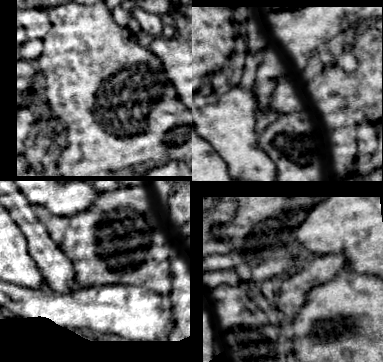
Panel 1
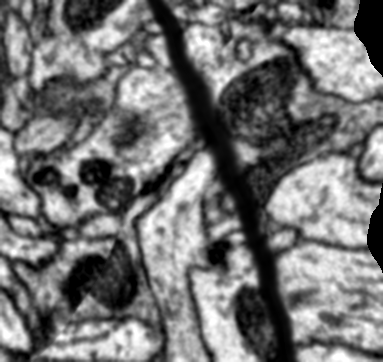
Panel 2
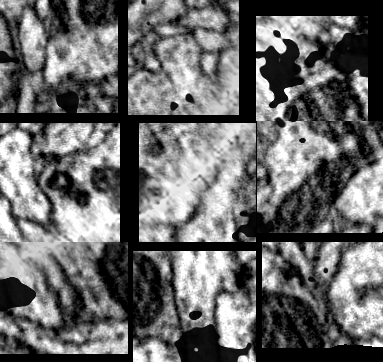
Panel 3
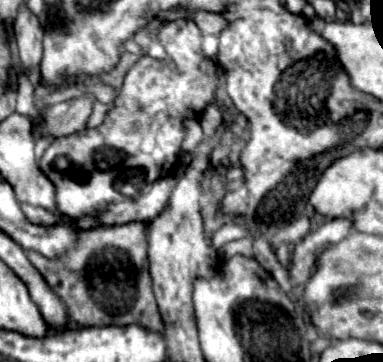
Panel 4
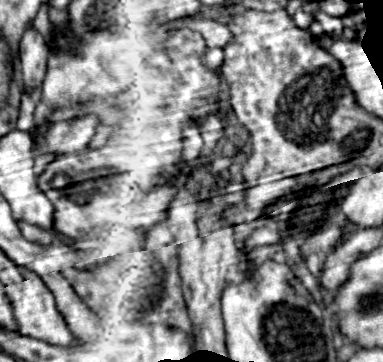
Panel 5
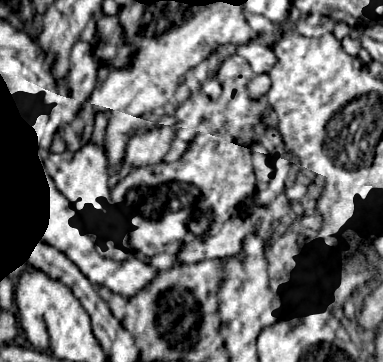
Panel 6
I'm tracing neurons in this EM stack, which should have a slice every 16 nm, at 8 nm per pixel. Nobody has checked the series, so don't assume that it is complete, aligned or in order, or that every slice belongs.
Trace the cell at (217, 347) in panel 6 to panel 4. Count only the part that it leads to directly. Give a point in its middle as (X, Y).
(106, 281)

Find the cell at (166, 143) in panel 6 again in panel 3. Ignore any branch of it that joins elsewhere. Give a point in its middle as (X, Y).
(64, 138)

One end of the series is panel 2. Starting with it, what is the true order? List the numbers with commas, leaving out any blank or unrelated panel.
2, 3, 4, 5, 1, 6

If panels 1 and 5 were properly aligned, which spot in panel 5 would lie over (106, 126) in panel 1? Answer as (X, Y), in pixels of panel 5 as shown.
(287, 133)

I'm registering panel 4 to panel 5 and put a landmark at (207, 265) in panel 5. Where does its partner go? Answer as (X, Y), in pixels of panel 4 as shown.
(178, 264)

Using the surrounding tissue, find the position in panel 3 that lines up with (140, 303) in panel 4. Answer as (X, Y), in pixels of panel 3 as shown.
(162, 315)

